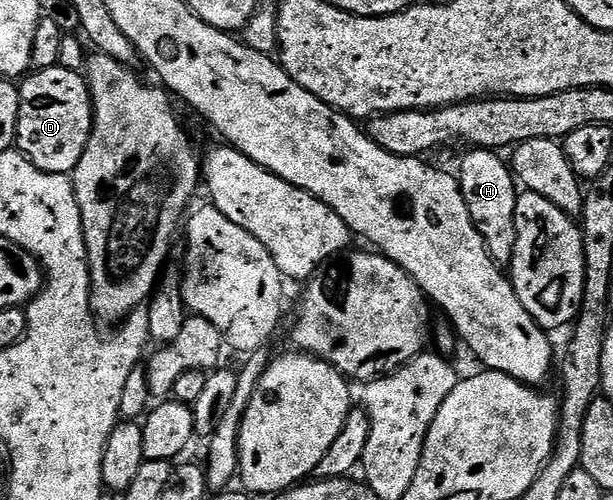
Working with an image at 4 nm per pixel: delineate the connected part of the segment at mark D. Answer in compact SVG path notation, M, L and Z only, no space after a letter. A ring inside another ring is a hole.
M58 66L41 68L32 71L19 84L21 94L21 110L17 118L17 148L27 159L43 172L67 176L74 173L77 162L81 162L81 154L85 154L85 146L91 137L91 127L95 121L95 113L91 110L91 90L80 73L65 70Z

